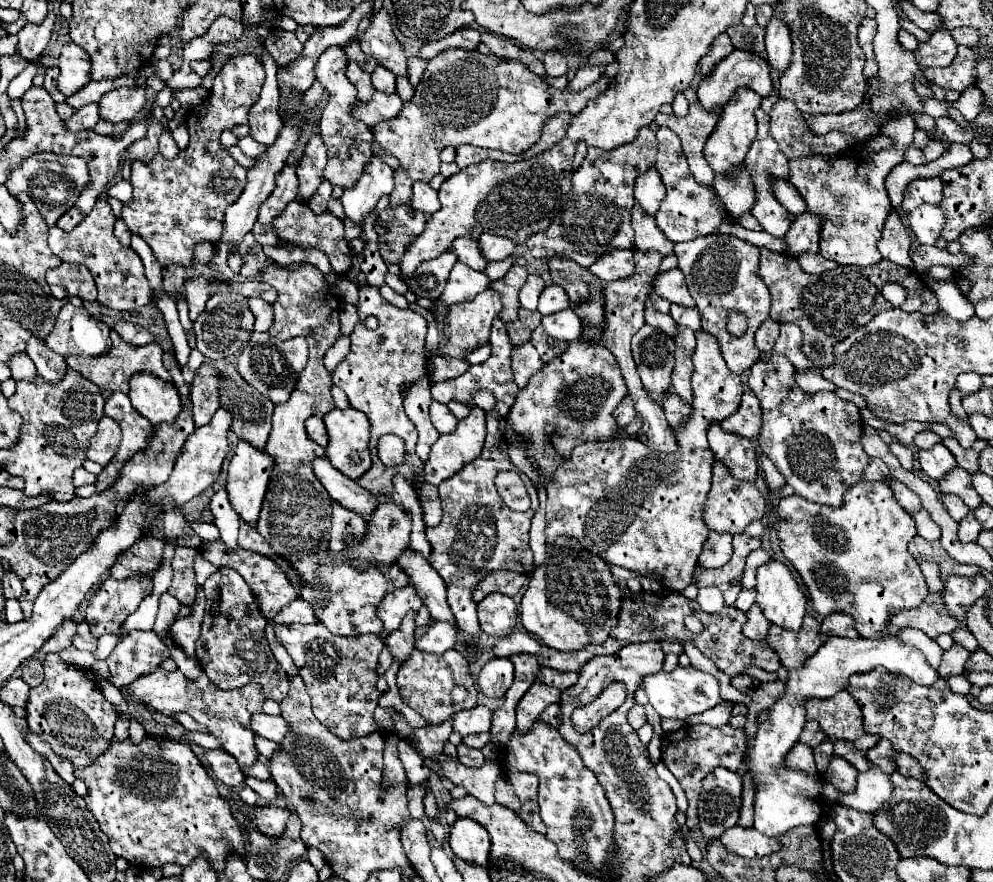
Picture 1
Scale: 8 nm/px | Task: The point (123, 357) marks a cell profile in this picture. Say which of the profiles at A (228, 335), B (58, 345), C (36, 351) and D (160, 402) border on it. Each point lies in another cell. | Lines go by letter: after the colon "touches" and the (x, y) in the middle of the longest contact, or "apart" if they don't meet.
A: apart
B: touches (94, 356)
C: touches (64, 362)
D: touches (147, 372)

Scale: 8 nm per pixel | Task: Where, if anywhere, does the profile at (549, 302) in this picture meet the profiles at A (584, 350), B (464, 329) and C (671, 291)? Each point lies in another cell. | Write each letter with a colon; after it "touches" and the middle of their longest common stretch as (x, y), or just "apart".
A: apart
B: apart
C: apart

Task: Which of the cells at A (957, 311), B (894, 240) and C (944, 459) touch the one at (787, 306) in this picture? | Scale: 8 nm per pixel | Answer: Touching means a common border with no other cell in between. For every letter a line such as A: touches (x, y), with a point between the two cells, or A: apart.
A: touches (932, 294)
B: touches (897, 264)
C: apart

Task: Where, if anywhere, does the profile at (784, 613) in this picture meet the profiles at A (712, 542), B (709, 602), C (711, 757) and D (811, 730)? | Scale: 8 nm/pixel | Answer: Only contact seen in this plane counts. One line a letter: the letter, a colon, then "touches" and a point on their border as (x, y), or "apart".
A: apart
B: apart
C: apart
D: apart

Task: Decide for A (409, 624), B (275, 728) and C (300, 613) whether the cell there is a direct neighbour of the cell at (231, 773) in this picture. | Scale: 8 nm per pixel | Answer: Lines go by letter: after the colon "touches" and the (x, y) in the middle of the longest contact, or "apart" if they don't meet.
A: apart
B: apart
C: apart

